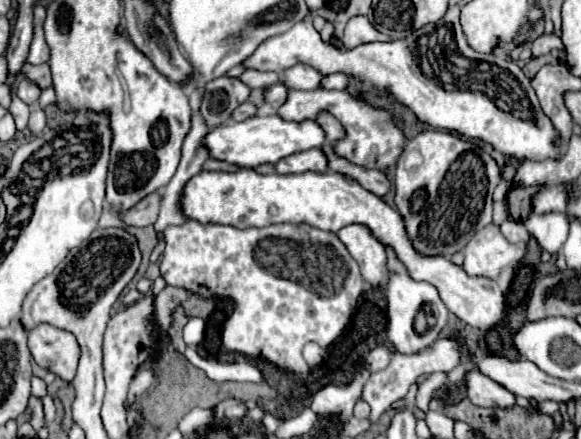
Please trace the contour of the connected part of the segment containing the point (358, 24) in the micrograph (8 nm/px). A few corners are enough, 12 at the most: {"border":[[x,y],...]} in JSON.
{"border":[[352,16],[342,44],[354,48],[370,40],[388,40],[366,16]]}

